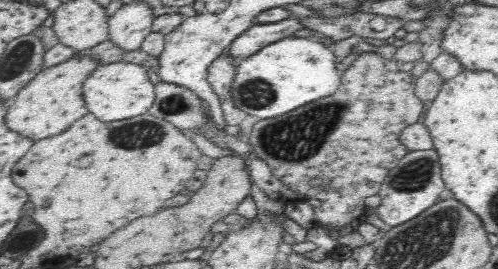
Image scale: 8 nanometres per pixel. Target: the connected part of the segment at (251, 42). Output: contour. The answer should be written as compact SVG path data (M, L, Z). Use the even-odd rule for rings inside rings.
M290 16L279 22L269 22L269 24L255 24L243 31L227 48L228 54L234 56L237 62L249 58L251 54L257 54L263 46L267 46L281 38L287 38L304 25L299 22L296 16Z

